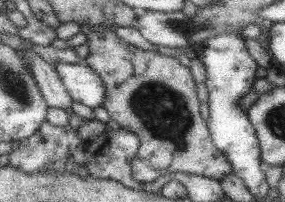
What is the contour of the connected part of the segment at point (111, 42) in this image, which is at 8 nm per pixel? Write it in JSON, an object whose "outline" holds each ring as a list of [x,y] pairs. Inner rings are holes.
{"outline":[[[110,26],[93,28],[86,36],[90,53],[84,63],[104,82],[106,97],[102,107],[123,130],[139,137],[140,146],[131,161],[131,171],[137,182],[147,185],[173,171],[217,180],[233,173],[227,158],[212,143],[208,121],[201,117],[197,84],[190,67],[182,65],[175,57],[143,50],[121,40]],[[159,147],[169,149],[173,156],[170,166],[160,170],[151,163],[151,156]]]}

